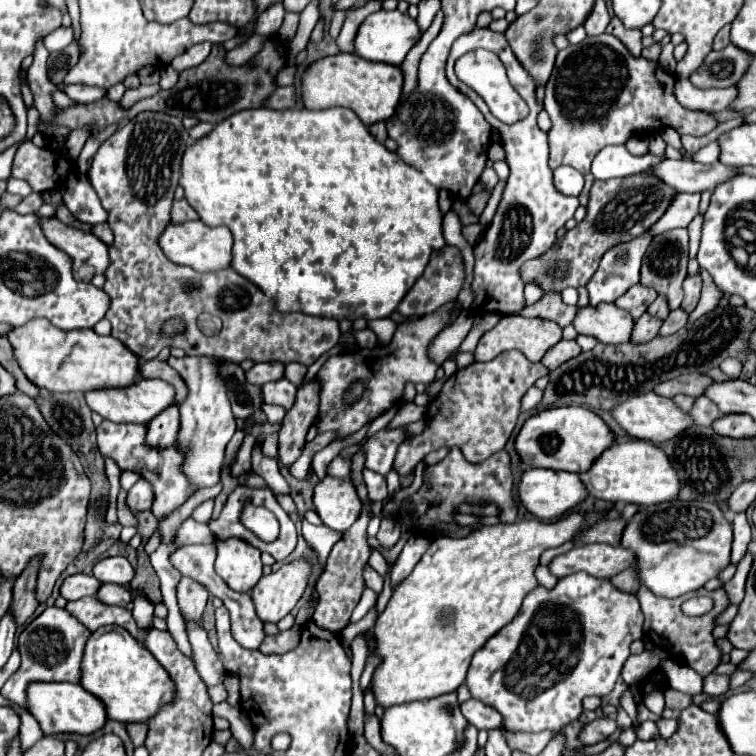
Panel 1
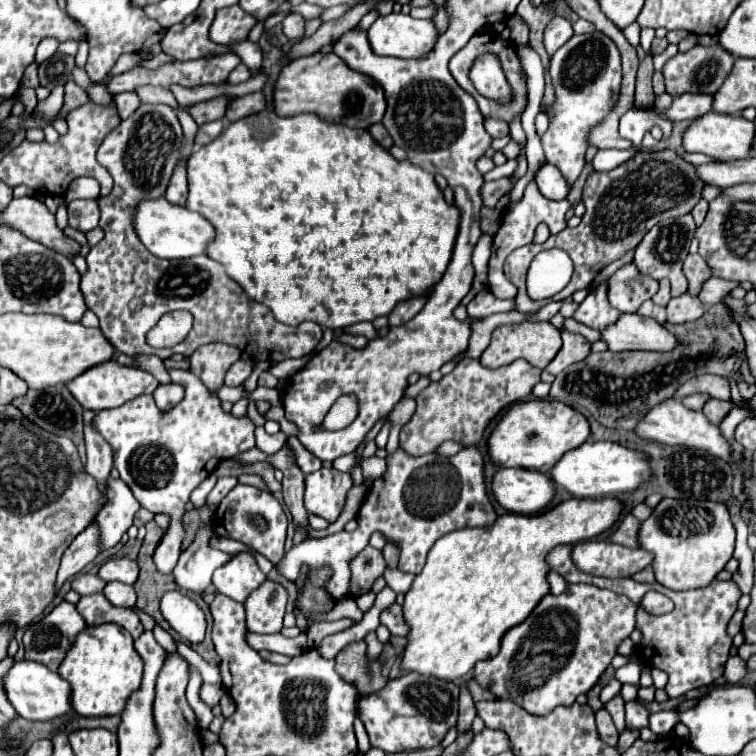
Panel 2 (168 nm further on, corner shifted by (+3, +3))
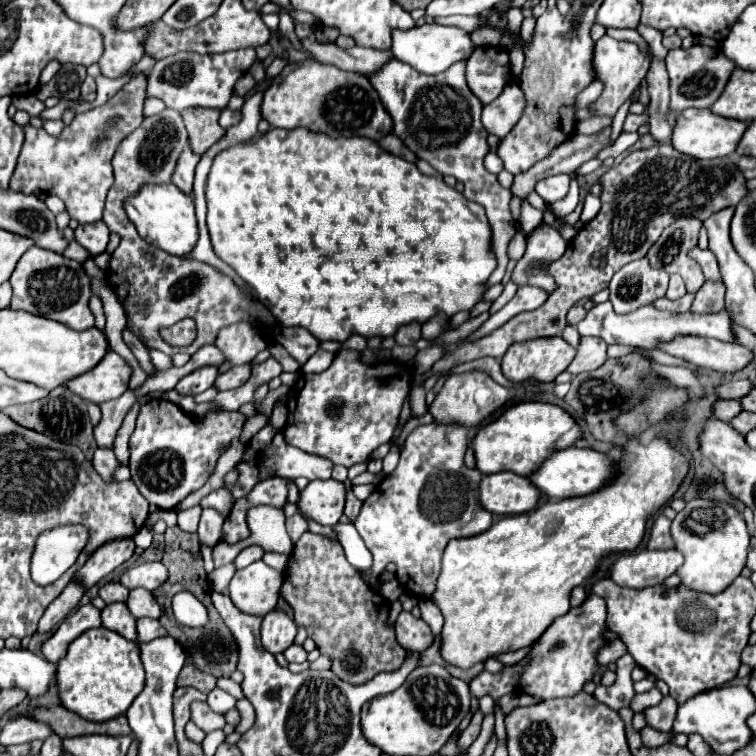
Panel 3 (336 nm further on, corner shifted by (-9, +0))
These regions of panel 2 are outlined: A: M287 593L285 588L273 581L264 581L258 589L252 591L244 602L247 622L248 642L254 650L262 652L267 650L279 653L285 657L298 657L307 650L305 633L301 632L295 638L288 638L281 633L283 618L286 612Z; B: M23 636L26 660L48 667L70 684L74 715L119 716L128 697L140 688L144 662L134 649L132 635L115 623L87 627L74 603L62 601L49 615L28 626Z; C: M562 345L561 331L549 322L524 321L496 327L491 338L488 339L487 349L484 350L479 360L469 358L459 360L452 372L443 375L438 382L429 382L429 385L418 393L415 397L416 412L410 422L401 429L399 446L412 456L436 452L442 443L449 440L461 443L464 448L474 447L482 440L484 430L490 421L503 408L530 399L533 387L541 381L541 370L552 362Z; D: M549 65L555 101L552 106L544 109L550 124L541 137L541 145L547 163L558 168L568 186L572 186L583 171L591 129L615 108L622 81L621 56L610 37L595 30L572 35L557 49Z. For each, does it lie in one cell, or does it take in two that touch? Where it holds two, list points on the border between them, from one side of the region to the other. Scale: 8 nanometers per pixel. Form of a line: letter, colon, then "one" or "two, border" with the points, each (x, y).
A: two, border (248, 633), (264, 634), (279, 634)
B: two, border (86, 625), (75, 636), (70, 648), (57, 667), (57, 671)
C: two, border (479, 359), (479, 362), (484, 367), (498, 368), (521, 358), (541, 369)
D: one

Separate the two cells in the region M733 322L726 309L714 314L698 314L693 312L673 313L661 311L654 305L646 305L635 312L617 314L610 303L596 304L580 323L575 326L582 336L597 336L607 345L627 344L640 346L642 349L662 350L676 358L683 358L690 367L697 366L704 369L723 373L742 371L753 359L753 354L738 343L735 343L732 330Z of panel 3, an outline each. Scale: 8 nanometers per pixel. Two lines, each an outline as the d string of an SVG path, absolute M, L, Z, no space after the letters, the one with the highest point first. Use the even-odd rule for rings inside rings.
M607 300L591 308L585 318L575 327L580 337L597 336L607 345L627 344L628 346L640 346L642 349L656 349L659 341L673 340L678 335L695 335L735 343L732 326L733 322L726 309L714 314L698 314L689 311L673 313L657 310L654 305L646 305L635 312L617 314L610 300Z
M678 335L673 340L659 341L657 348L673 357L683 358L690 367L723 373L742 371L753 359L752 352L738 343L695 335Z

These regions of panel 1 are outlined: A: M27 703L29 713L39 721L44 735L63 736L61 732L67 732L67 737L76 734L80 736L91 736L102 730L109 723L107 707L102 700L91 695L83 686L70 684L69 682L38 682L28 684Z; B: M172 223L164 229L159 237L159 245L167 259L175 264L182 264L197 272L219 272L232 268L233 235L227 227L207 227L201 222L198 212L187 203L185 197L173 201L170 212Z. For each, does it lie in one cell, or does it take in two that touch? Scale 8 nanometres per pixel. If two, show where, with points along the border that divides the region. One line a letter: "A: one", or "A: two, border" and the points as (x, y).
A: one
B: two, border (199, 219), (185, 221), (172, 223)

